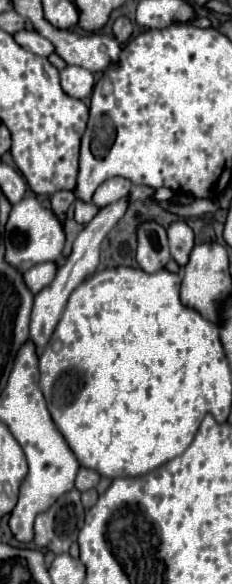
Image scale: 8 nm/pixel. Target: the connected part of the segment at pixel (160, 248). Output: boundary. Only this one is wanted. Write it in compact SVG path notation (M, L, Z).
M145 223L137 231L137 263L143 271L155 273L165 269L169 257L167 231L157 223Z

